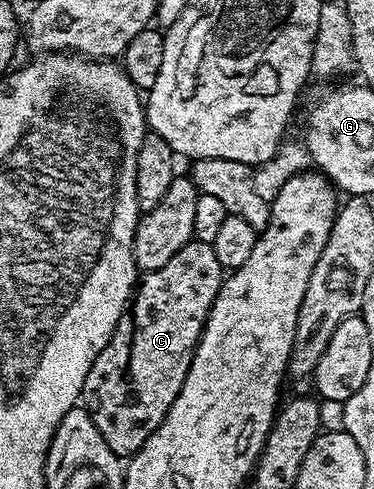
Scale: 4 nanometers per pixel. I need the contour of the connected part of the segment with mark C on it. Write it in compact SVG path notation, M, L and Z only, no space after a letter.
M193 240L174 252L162 268L149 270L139 279L130 299L130 309L120 317L106 348L102 348L90 372L86 372L82 391L83 408L91 414L103 440L119 459L131 458L142 444L146 444L180 394L196 346L200 343L200 333L204 331L208 313L225 277L225 270L218 264L218 256L214 256L212 243Z

